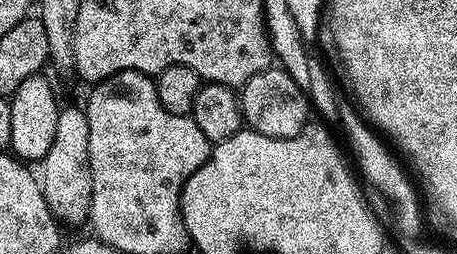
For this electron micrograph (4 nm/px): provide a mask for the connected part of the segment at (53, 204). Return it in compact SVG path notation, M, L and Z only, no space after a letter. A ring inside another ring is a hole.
M60 107L53 146L49 146L49 154L45 154L41 168L43 193L51 213L64 225L86 225L93 202L93 178L89 166L89 118L82 107Z

